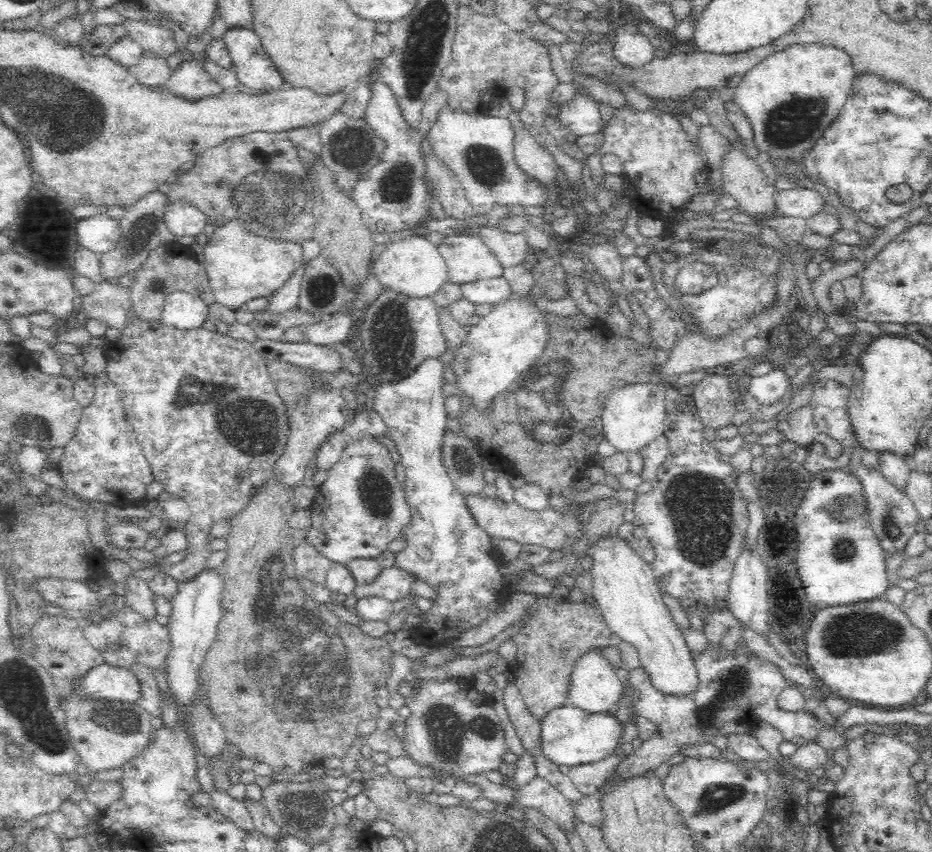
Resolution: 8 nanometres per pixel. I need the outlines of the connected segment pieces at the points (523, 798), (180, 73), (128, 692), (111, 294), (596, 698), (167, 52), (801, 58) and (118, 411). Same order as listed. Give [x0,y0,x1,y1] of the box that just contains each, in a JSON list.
[[494,777,578,835],[167,59,225,104],[81,664,143,703],[81,281,130,328],[567,648,623,714],[121,20,177,60],[732,41,856,158],[56,373,156,507]]

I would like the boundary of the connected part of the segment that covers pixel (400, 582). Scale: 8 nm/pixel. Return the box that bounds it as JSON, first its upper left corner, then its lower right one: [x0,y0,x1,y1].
[355,567,415,603]

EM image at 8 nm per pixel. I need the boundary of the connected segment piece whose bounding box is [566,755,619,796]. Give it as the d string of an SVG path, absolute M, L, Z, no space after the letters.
M610 756L599 763L572 767L566 776L580 794L599 796L618 764L617 756Z

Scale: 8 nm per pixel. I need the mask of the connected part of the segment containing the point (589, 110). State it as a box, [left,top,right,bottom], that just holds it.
[556,95,602,136]

